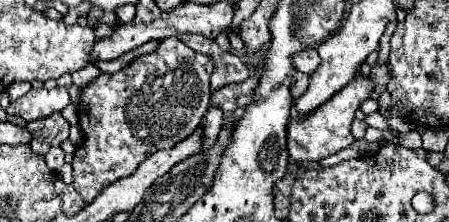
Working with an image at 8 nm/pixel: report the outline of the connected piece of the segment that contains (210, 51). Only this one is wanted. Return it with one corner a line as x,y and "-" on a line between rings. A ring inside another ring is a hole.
177,34
177,38
187,42
191,48
195,48
197,52
203,52
205,56
213,60
215,70
211,74
211,90
219,90
227,84
243,82
245,78
249,78
249,70
241,62
241,58
235,56
233,52
221,50
215,40
205,38
203,34
201,36
199,34

